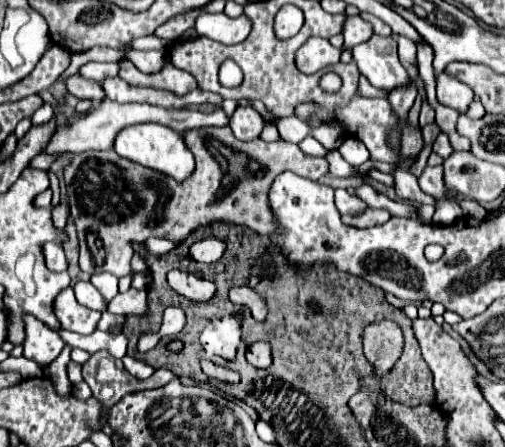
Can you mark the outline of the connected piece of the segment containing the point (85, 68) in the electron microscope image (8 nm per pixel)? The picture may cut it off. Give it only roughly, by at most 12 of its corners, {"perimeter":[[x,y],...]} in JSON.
{"perimeter":[[86,63],[82,77],[104,81],[118,75],[118,63]]}

